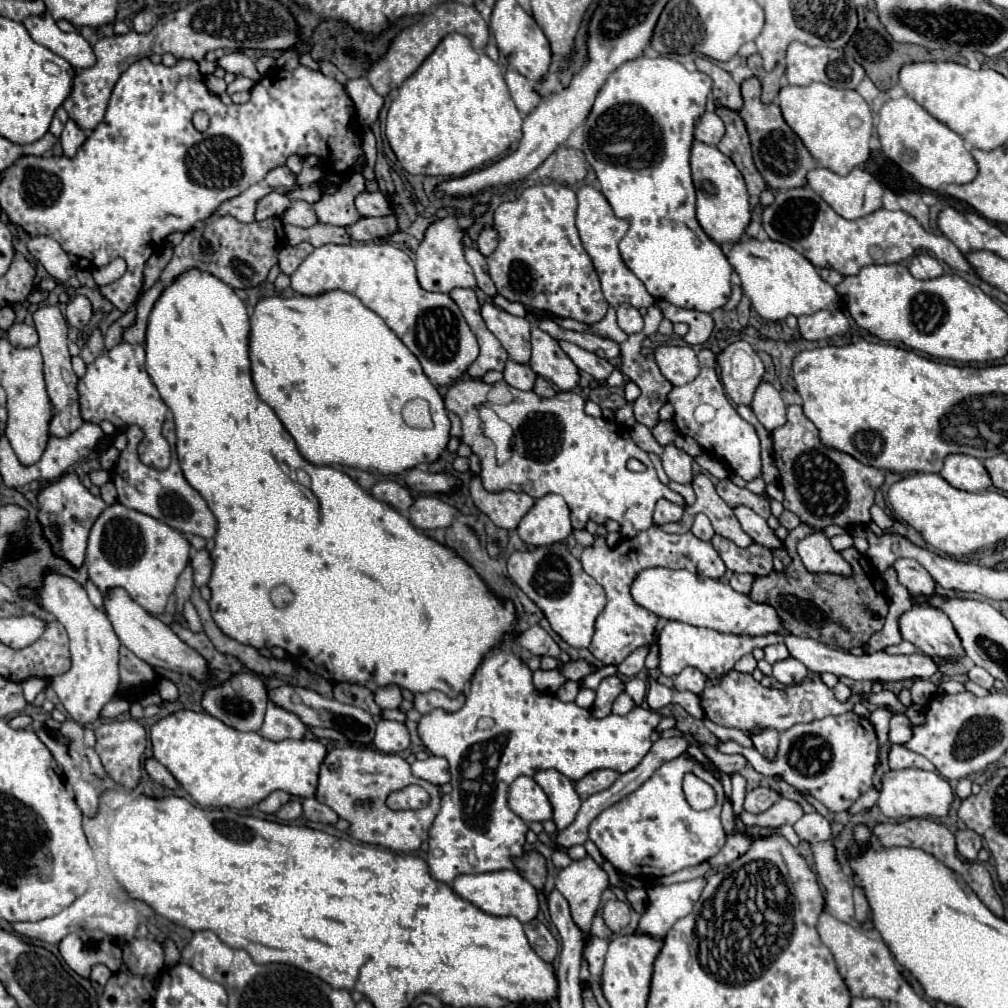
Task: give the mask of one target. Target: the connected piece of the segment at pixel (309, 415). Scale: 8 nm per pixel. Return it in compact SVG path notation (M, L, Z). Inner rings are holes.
M327 290L323 294L317 296L291 296L291 298L283 298L283 296L269 296L269 298L261 298L255 306L255 312L251 316L251 330L249 330L249 360L251 360L251 374L253 374L253 384L255 390L259 394L259 398L263 402L267 402L275 414L279 416L279 420L283 422L283 426L287 428L287 432L295 438L297 448L301 452L301 456L305 460L309 460L315 466L331 466L331 464L343 464L343 466L351 466L351 468L359 468L371 474L383 474L386 476L397 476L409 468L415 468L417 464L431 464L435 462L447 442L449 442L449 428L451 422L447 418L447 410L443 406L443 398L437 392L437 388L429 382L429 378L425 376L419 360L415 358L415 354L397 338L397 334L383 322L381 316L377 316L373 310L369 310L367 306L361 304L361 300L349 292L343 290ZM413 398L425 398L431 406L431 418L433 418L433 428L431 430L419 430L419 428L411 428L403 422L401 418L401 408L405 406L407 400Z

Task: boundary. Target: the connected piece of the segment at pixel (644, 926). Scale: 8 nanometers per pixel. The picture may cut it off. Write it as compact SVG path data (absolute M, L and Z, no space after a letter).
M695 878L689 882L669 886L657 884L647 888L647 908L641 914L635 934L647 934L663 940L669 928L693 910L693 904L699 900L705 884L705 878Z

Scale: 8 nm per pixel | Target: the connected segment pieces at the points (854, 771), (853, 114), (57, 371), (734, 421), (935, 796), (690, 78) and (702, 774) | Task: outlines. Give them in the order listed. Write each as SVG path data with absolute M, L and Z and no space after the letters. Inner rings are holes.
M847 712L809 724L797 724L781 732L779 752L773 762L765 760L755 748L743 748L735 742L719 742L717 750L723 754L743 754L759 774L779 774L787 784L795 786L799 792L811 794L831 812L845 812L873 784L877 762L877 734L867 718L857 716L855 712Z
M821 82L809 86L785 84L779 90L779 108L785 122L801 138L817 166L835 174L849 174L869 158L873 112L857 90L839 90Z
M57 305L43 306L33 314L33 322L39 334L39 348L43 354L43 372L47 382L47 394L53 402L53 420L49 424L51 436L69 436L75 432L83 418L79 414L79 394L77 394L77 376L71 368L71 354L67 350L67 322Z
M703 348L697 356L701 360L701 374L693 382L673 388L667 396L667 402L675 408L673 422L679 428L679 434L695 438L701 444L701 448L725 460L735 474L739 474L743 480L749 482L761 476L761 456L759 456L757 432L749 422L745 422L737 414L735 406L727 400L723 392L723 384L719 382L719 376L715 370L715 354L709 348Z
M905 768L905 770L891 770L889 774L883 776L883 786L881 786L881 796L877 806L887 818L895 818L895 820L913 818L913 816L943 818L947 816L953 800L955 800L953 788L945 778L941 778L935 772Z
M665 56L629 60L607 78L597 94L593 110L585 120L583 144L583 152L593 166L601 182L601 192L615 210L615 216L631 222L629 232L619 244L629 270L657 300L667 300L679 308L693 308L707 314L727 302L731 294L729 278L733 272L721 248L703 232L695 218L695 188L689 168L693 126L705 112L711 84L707 74L699 70L689 72L683 64Z
M691 754L665 762L655 774L635 792L625 796L621 802L603 810L589 826L589 838L597 844L601 854L623 874L637 878L659 878L669 876L687 866L697 866L709 860L725 844L725 830L721 826L721 806L723 806L723 786L711 770L705 770ZM693 772L697 778L705 780L715 788L717 806L697 812L693 810L683 794L683 776Z

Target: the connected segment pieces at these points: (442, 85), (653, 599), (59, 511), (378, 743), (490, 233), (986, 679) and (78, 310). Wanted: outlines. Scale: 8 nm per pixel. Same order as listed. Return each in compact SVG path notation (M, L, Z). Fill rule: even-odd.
M463 34L445 36L425 62L399 86L397 98L387 112L385 136L397 160L409 174L423 176L465 176L485 162L501 156L521 138L521 116L509 96L497 62L485 52L475 52Z
M649 568L643 570L633 586L633 600L667 620L679 620L693 626L705 626L723 634L737 636L767 636L783 630L783 620L777 616L777 610L769 604L759 604L747 594L735 592L729 584L721 580L703 578L689 570L671 570L671 568Z
M67 474L59 482L47 486L39 494L39 522L43 524L43 534L49 538L55 554L61 558L69 560L75 568L79 568L85 560L85 548L87 548L87 536L97 520L97 516L107 508L107 504L99 498L93 496L77 478L77 474Z
M379 720L373 746L385 754L399 754L409 748L409 730L401 722Z
M485 228L481 234L479 234L479 240L477 240L477 248L483 256L489 256L495 248L497 248L497 242L499 242L499 234L495 228Z
M973 666L973 668L967 672L967 676L969 676L969 680L973 680L975 684L979 684L979 686L983 686L983 688L987 688L987 690L993 690L993 676L991 676L987 670L983 670L981 666Z
M75 296L69 304L67 304L67 312L65 312L65 318L71 326L75 328L83 328L93 316L93 308L91 308L91 302L85 298L85 296Z

